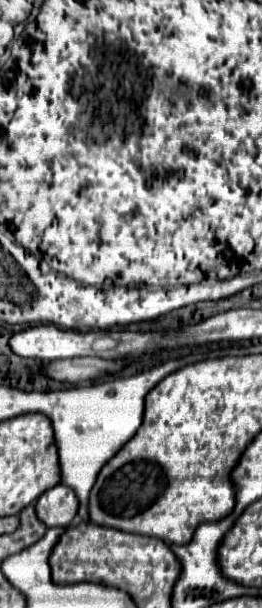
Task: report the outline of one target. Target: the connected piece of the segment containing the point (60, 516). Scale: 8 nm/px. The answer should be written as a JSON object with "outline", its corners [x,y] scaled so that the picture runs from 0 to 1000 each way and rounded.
{"outline":[[[218,796],[195,806],[164,809],[134,829],[134,842],[172,865],[256,868],[294,845],[302,826],[286,809],[263,799]]]}

